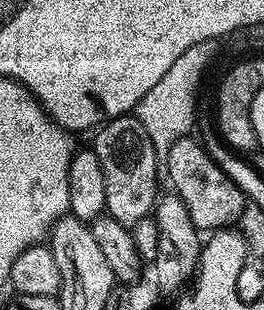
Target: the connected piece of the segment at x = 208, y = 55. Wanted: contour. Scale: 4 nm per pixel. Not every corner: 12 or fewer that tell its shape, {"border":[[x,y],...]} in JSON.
{"border":[[214,39],[188,48],[140,104],[160,160],[191,133]]}

